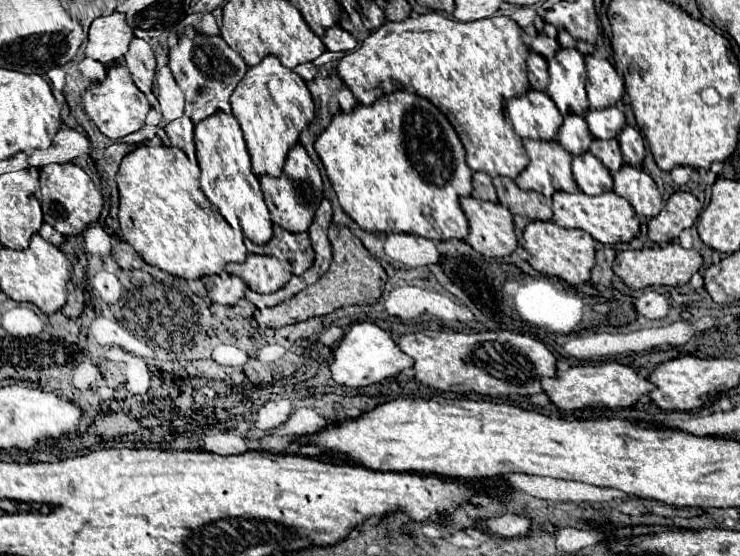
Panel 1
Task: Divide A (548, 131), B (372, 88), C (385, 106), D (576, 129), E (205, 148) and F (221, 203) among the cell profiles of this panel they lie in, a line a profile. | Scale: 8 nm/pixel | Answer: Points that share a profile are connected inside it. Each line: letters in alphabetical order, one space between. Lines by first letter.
A
B
C
D
E F

